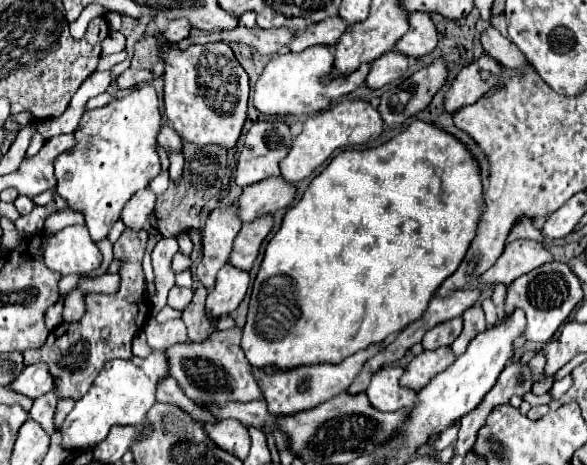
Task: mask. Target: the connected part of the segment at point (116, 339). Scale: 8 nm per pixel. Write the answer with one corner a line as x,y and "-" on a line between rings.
126,228
114,244
114,260
120,262
120,288
114,294
88,294
86,314
74,324
62,324
52,330
46,344
38,350
24,352
24,364
46,362
50,374
58,382
58,396
82,398
92,386
94,378
106,366
106,360
130,358
132,338
142,330
150,318
150,302
146,298
146,278
142,272
142,258
146,254
148,230

